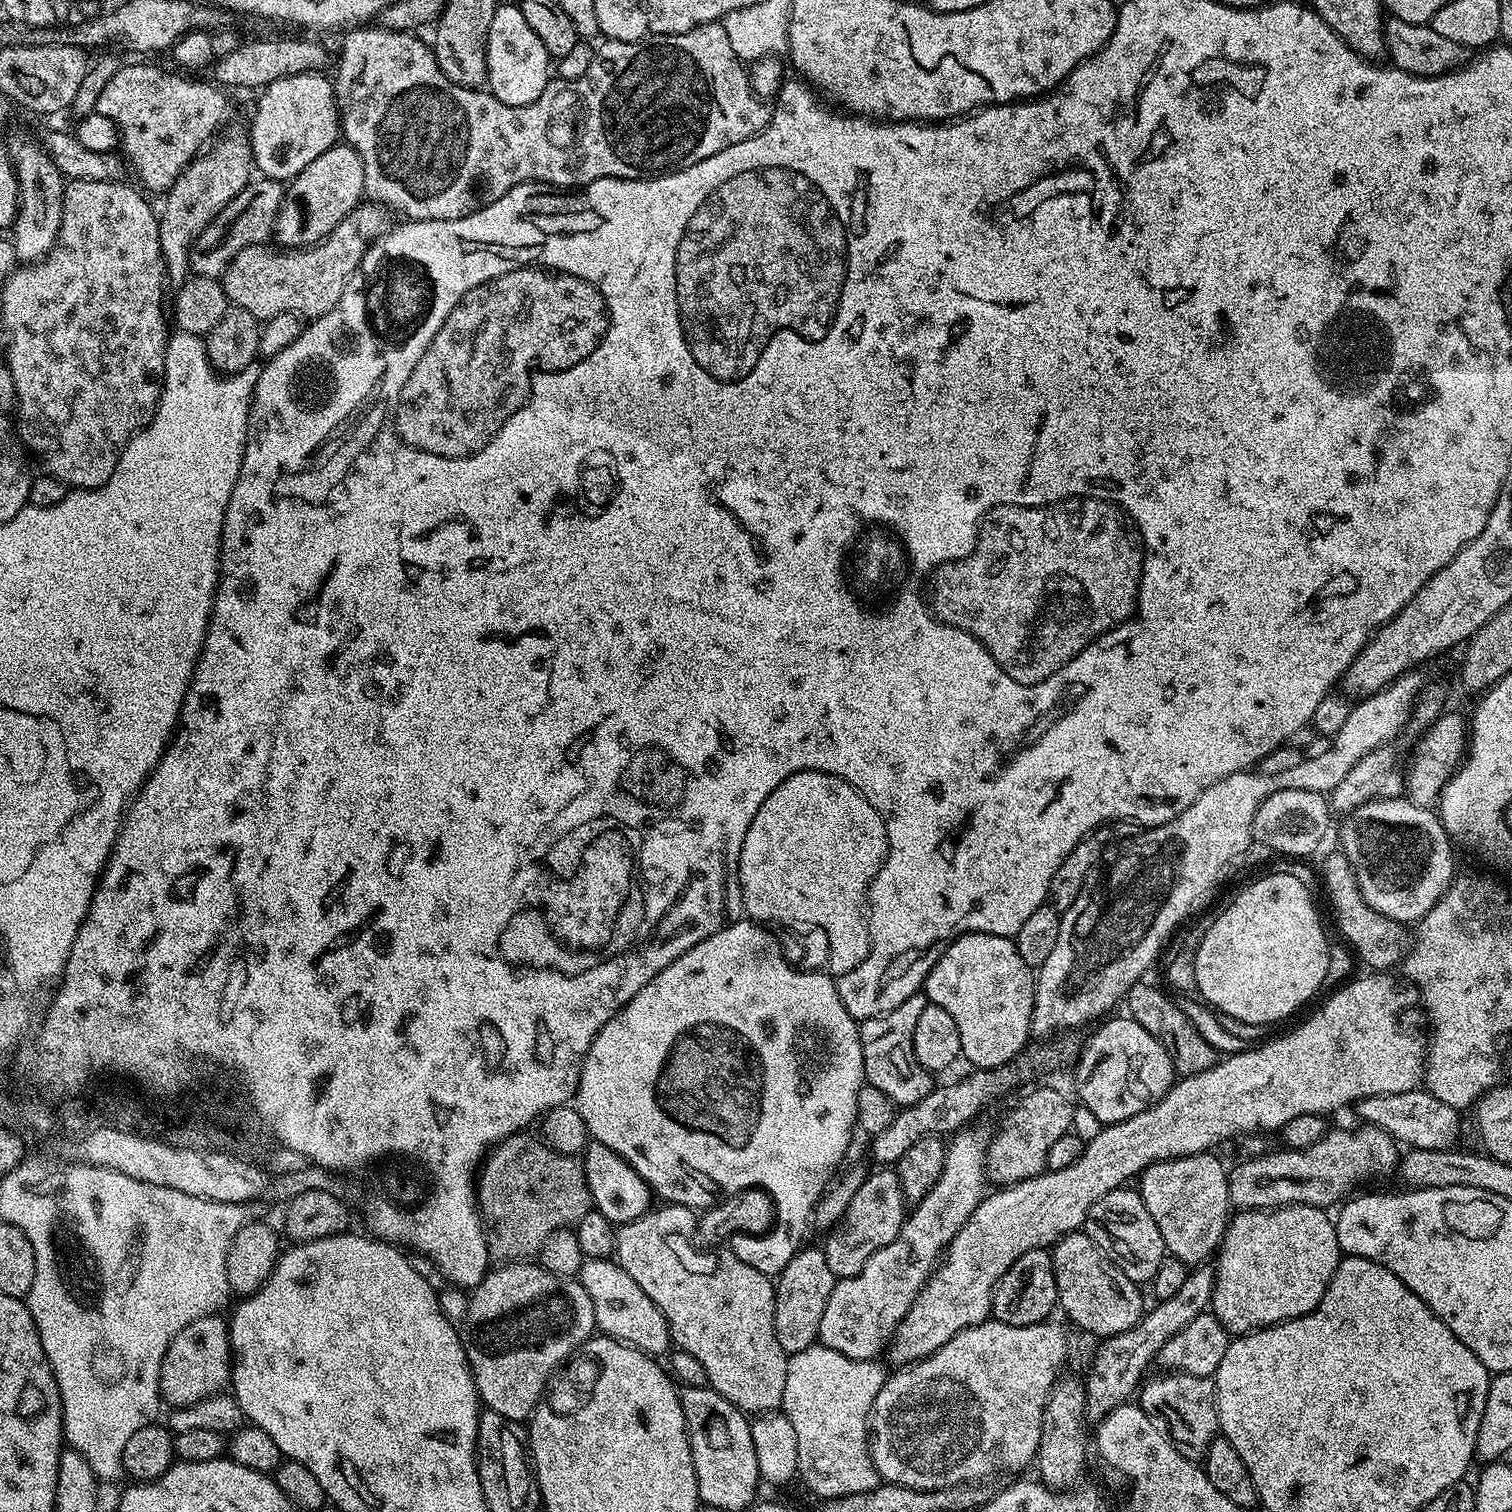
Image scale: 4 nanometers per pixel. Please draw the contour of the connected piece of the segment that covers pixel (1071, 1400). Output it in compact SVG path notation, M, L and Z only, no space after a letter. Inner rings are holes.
M1061 1375L1057 1379L1042 1414L1042 1434L1040 1445L1036 1451L1035 1467L1040 1467L1039 1479L1053 1490L1068 1490L1081 1483L1080 1475L1084 1472L1084 1459L1090 1456L1090 1432L1084 1429L1086 1425L1086 1394L1084 1393L1084 1380L1081 1377Z

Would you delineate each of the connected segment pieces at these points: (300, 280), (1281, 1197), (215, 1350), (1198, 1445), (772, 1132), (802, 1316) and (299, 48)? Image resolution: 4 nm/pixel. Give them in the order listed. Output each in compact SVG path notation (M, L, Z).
M361 202L350 214L344 216L342 222L331 231L326 239L315 245L309 245L301 249L281 250L266 244L248 246L245 250L238 250L230 262L230 266L224 271L222 283L224 292L228 295L229 305L246 310L254 315L256 320L265 322L282 313L291 312L296 316L313 320L325 316L330 310L336 308L341 300L342 290L348 284L348 280L356 272L356 267L362 262L369 244L377 235L389 227L389 209L385 205L375 202Z
M1364 1124L1360 1128L1336 1128L1325 1131L1324 1137L1314 1146L1295 1150L1273 1151L1271 1154L1241 1159L1237 1168L1228 1168L1228 1203L1236 1210L1267 1210L1290 1204L1309 1204L1315 1208L1327 1209L1328 1204L1335 1205L1343 1201L1353 1191L1355 1184L1364 1184L1372 1180L1376 1172L1388 1172L1397 1167L1398 1152L1392 1135L1383 1132L1373 1124Z
M221 1315L203 1316L183 1327L171 1340L159 1370L161 1399L172 1408L194 1404L221 1393L231 1381L232 1353L227 1321Z
M1168 1372L1143 1381L1138 1392L1140 1409L1163 1430L1169 1442L1187 1460L1203 1461L1210 1442L1220 1432L1216 1409L1216 1381L1206 1376L1191 1376L1185 1372Z
M748 918L726 924L705 940L697 940L690 950L670 962L666 970L646 982L646 986L642 986L642 990L626 1002L623 1010L602 1026L580 1068L574 1105L586 1124L589 1137L597 1144L610 1146L614 1154L623 1158L648 1183L659 1199L661 1196L661 1201L699 1209L702 1204L699 1193L702 1178L711 1178L716 1180L716 1184L724 1184L724 1188L740 1188L740 1184L768 1184L776 1200L784 1194L784 1200L788 1200L790 1206L808 1206L813 1212L834 1173L841 1167L840 1159L848 1152L852 1128L854 1132L857 1127L858 1090L866 1083L860 1024L846 1010L846 1006L842 1006L836 984L828 984L828 980L820 976L795 976L780 970L762 947L763 944L762 933Z
M801 1247L800 1251L786 1262L786 1266L775 1277L776 1301L774 1302L774 1334L778 1338L778 1346L789 1356L806 1350L817 1343L822 1322L822 1310L826 1310L826 1302L834 1290L837 1277L826 1263L823 1247Z
M252 40L249 44L240 42L236 50L217 59L211 65L211 79L225 89L263 89L287 76L297 76L303 72L320 72L328 60L328 52L316 40Z

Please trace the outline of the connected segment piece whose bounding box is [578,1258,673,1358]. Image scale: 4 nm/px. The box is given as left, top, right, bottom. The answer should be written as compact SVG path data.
M585 1259L578 1279L586 1294L590 1294L590 1302L594 1302L596 1327L603 1335L622 1340L653 1358L663 1357L663 1352L667 1353L673 1347L662 1310L654 1306L654 1298L650 1298L650 1294L646 1294L646 1290L642 1290L642 1286L638 1286L638 1282L634 1282L634 1278L630 1278L630 1274L626 1274L615 1259Z

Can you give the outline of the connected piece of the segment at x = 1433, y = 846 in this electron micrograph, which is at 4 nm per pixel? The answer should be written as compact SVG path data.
M1399 795L1385 800L1367 800L1347 813L1343 820L1338 848L1354 870L1362 898L1366 898L1366 902L1378 914L1386 914L1386 918L1405 926L1415 925L1439 902L1458 872L1456 860L1452 857L1454 844L1442 826L1439 815L1432 808L1423 808Z

